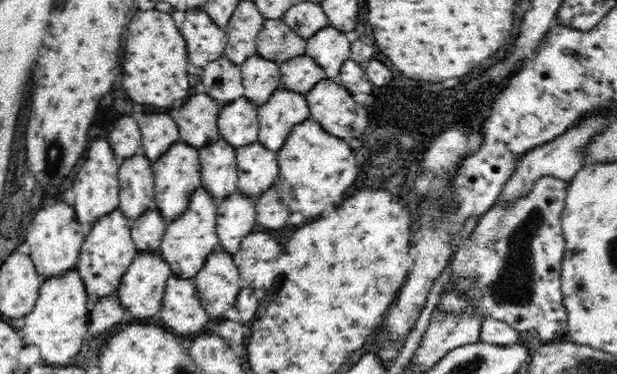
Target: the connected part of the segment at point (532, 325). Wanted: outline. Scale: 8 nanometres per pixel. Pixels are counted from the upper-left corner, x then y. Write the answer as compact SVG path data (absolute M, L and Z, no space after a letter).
M548 176L537 181L531 193L519 199L515 205L495 203L479 222L476 232L461 246L454 261L455 274L446 288L463 288L469 292L471 302L481 308L485 315L504 321L519 333L537 329L542 342L571 340L560 290L560 271L566 250L560 219L568 185L568 182Z

